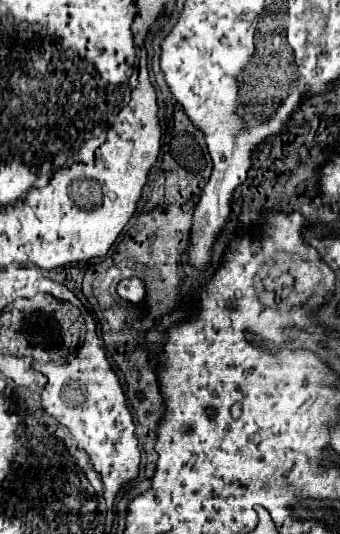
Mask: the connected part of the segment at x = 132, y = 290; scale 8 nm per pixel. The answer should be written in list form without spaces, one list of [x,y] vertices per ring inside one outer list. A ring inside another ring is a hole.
[[[131,278],[129,282],[123,282],[119,288],[117,288],[119,296],[133,302],[133,304],[141,304],[143,302],[143,296],[145,296],[145,286],[139,278]]]

